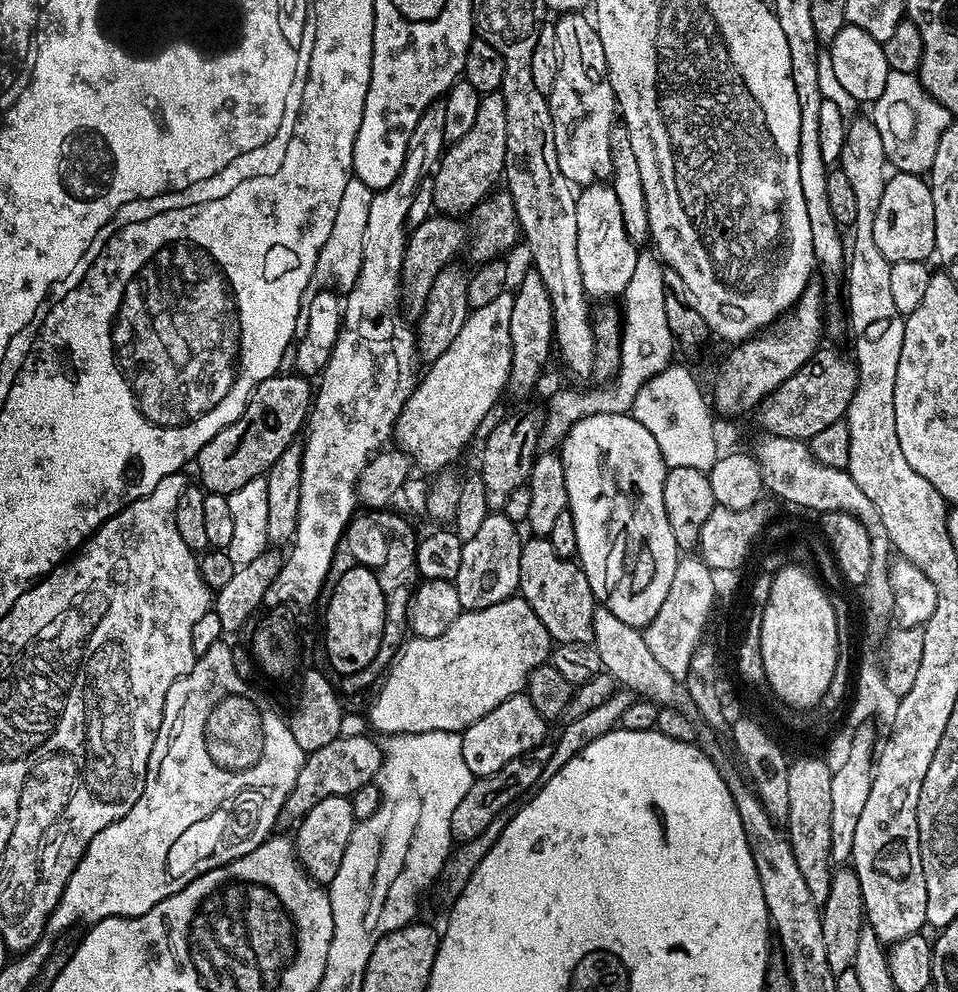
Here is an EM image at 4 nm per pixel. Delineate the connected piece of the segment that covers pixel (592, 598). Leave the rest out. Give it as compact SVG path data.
M546 538L525 539L523 546L519 595L532 607L534 614L538 614L542 626L546 626L556 644L590 644L598 597L590 590L590 582L579 563L575 559L562 558Z

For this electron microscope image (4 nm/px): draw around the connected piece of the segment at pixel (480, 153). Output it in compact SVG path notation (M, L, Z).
M486 92L478 102L478 114L474 118L474 126L463 138L451 141L444 149L431 177L434 182L432 206L437 213L446 216L461 217L464 213L471 213L481 200L485 199L501 183L506 162L506 104L499 92Z

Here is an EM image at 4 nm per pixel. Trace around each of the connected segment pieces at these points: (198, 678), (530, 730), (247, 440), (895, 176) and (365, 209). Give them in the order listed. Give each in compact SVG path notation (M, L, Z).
M221 642L210 646L210 650L206 650L206 654L196 658L196 665L190 670L190 674L178 678L174 682L174 686L170 686L170 694L166 694L166 706L162 714L162 726L154 738L154 750L150 750L148 773L142 794L138 798L138 802L134 802L132 809L122 818L118 818L118 822L106 826L106 830L98 830L98 834L94 834L94 838L90 838L90 846L86 846L84 857L78 862L74 874L70 874L68 885L62 890L62 898L58 902L58 906L54 906L54 910L48 916L47 931L49 933L68 932L75 924L84 923L84 926L91 926L99 920L115 916L146 914L146 910L154 910L154 906L158 906L158 902L170 898L170 894L178 894L178 890L182 890L187 884L194 882L194 878L250 854L250 850L254 850L273 835L275 828L272 827L277 827L282 806L286 802L290 790L294 790L294 786L298 782L298 774L304 765L306 754L302 750L302 746L298 746L298 742L294 742L294 734L290 734L287 719L283 715L279 716L268 705L267 698L259 696L252 689L254 687L251 683L243 681L235 674L231 658L232 648L226 644Z
M527 694L511 696L506 698L506 702L494 706L490 714L478 718L478 722L464 729L462 758L466 758L466 766L470 766L473 777L489 776L502 770L506 762L519 756L529 755L536 750L532 748L538 747L543 742L544 735L548 732L547 727L549 728L549 725L544 716L538 714L538 710L534 710L534 702L530 702Z
M277 374L266 378L252 391L248 405L242 410L240 417L230 426L218 430L206 446L197 454L194 467L200 475L199 487L205 493L217 492L223 496L246 486L250 478L264 476L273 462L281 456L284 449L293 443L296 431L305 427L314 399L314 388L309 377L299 374L284 376Z
M893 171L885 179L882 203L874 214L874 243L891 264L927 261L936 250L932 185L924 176Z
M355 176L349 177L345 187L345 193L338 204L337 217L334 218L333 229L330 237L319 251L318 262L312 271L311 280L308 283L308 292L320 292L329 288L335 288L346 292L352 288L353 282L361 270L362 237L365 233L367 215L370 212L373 189L366 186L361 179Z

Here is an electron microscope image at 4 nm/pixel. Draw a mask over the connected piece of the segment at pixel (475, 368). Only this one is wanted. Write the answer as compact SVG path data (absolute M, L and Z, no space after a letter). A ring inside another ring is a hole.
M504 291L489 302L487 306L471 309L462 326L458 330L458 338L450 342L450 346L439 358L427 365L428 373L419 377L416 388L410 394L410 398L400 411L400 417L396 419L396 431L394 440L399 451L408 457L413 465L425 468L431 474L452 466L452 463L460 456L460 451L472 440L472 435L480 432L480 424L486 418L488 412L497 406L496 399L506 392L508 375L510 374L510 362L512 361L512 347L510 346L510 310L514 310L512 301L513 293Z

